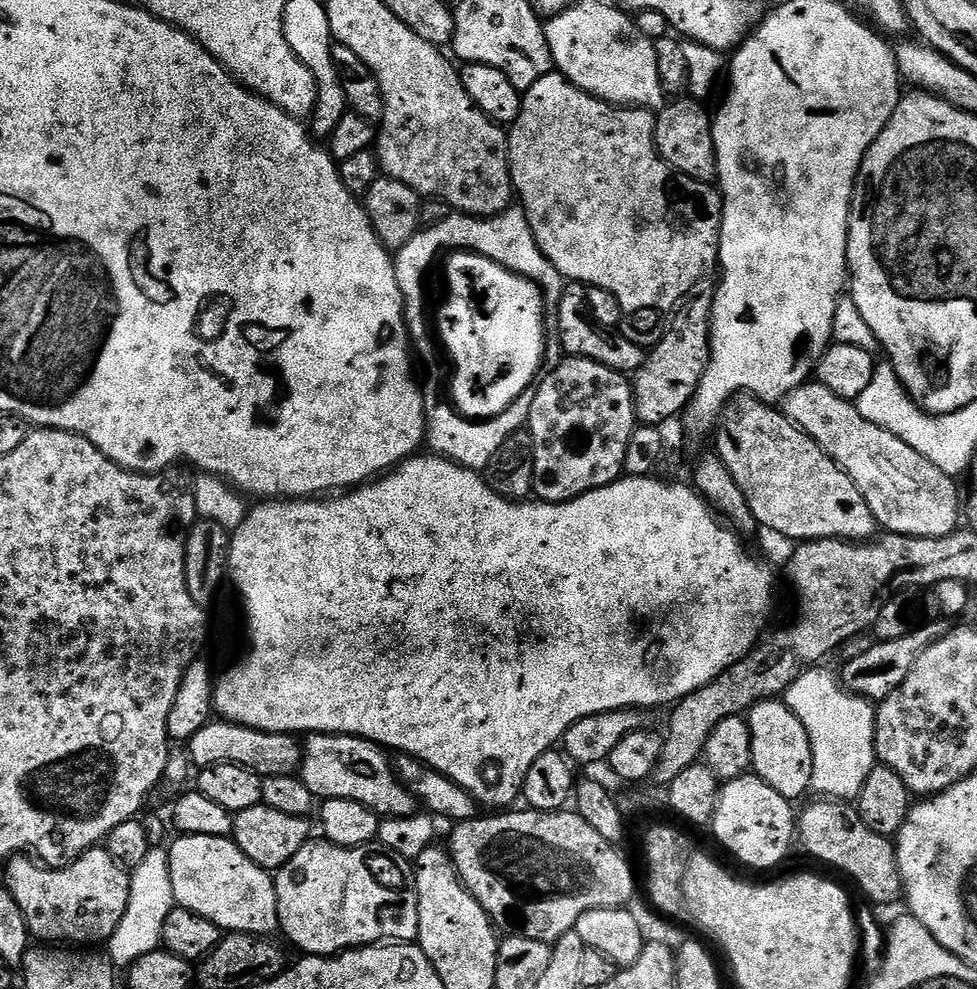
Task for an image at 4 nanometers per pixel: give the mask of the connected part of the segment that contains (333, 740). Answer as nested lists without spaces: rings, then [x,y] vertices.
[[[312,734],[303,741],[304,757],[300,760],[298,778],[312,792],[313,797],[325,800],[353,800],[362,802],[381,818],[406,819],[417,815],[418,805],[414,797],[400,785],[393,765],[387,760],[385,749],[357,736],[322,736]]]

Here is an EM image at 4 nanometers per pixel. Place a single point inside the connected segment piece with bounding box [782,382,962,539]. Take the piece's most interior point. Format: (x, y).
(908, 495)

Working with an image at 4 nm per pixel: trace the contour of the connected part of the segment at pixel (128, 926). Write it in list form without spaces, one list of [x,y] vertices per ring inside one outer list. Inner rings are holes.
[[[149,847],[142,866],[130,872],[130,902],[126,906],[126,914],[122,922],[118,922],[118,930],[114,930],[106,945],[106,955],[117,969],[126,970],[146,958],[151,952],[161,947],[166,935],[168,920],[172,917],[172,909],[177,907],[174,890],[170,882],[170,862],[168,853],[162,847]]]

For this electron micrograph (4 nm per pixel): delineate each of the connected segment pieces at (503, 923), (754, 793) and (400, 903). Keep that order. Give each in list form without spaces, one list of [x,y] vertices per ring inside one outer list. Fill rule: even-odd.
[[[504,810],[499,814],[484,814],[488,816],[459,821],[446,843],[460,881],[501,933],[534,938],[534,942],[553,945],[558,938],[575,929],[584,912],[599,908],[628,908],[631,905],[632,895],[636,892],[632,868],[624,861],[621,849],[606,842],[590,822],[583,820],[575,810],[516,811]]]
[[[739,776],[721,787],[710,831],[716,835],[717,842],[742,863],[752,868],[776,868],[787,858],[798,832],[798,816],[795,811],[792,813],[792,808],[785,796],[759,776]]]
[[[323,838],[316,839],[304,844],[302,850],[298,850],[298,854],[294,854],[294,858],[290,858],[290,862],[286,862],[286,866],[282,866],[274,876],[276,886],[276,913],[280,919],[278,928],[281,933],[284,931],[285,938],[294,947],[301,948],[301,953],[304,956],[338,956],[341,952],[347,952],[353,948],[367,948],[385,942],[412,942],[419,937],[416,878],[413,865],[406,857],[399,856],[399,854],[389,850],[381,850],[376,846],[339,848],[337,844],[329,844]]]

